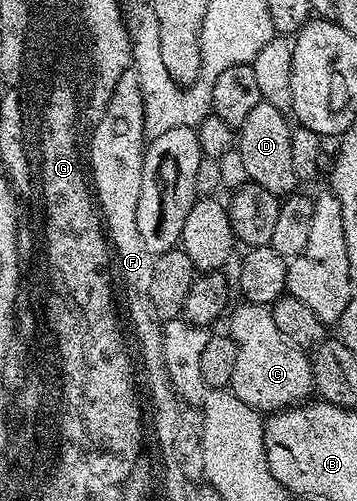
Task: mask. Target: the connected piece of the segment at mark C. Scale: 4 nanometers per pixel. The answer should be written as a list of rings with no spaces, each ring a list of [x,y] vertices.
[[[236,305],[232,309],[231,329],[229,335],[236,344],[236,367],[233,368],[230,389],[245,404],[260,412],[278,412],[292,406],[298,406],[304,400],[310,399],[313,394],[314,376],[311,371],[312,359],[294,342],[287,341],[285,336],[273,324],[273,316],[266,305]]]

